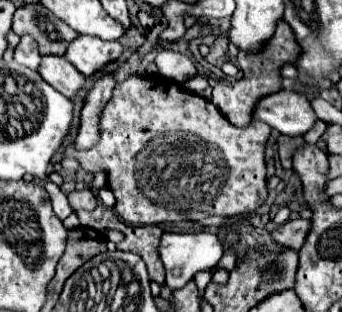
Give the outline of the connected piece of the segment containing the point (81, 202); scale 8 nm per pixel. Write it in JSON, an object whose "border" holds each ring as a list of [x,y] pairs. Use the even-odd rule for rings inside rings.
{"border":[[[83,189],[83,191],[73,191],[67,195],[69,197],[69,203],[73,207],[73,211],[79,211],[79,209],[95,209],[99,205],[95,193],[91,189]]]}

